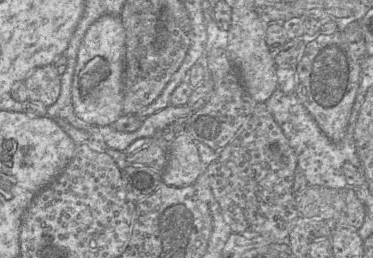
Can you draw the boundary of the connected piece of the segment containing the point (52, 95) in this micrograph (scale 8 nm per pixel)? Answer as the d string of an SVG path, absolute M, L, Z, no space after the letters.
M53 64L34 69L25 79L29 101L46 108L56 102L61 89L61 76Z

